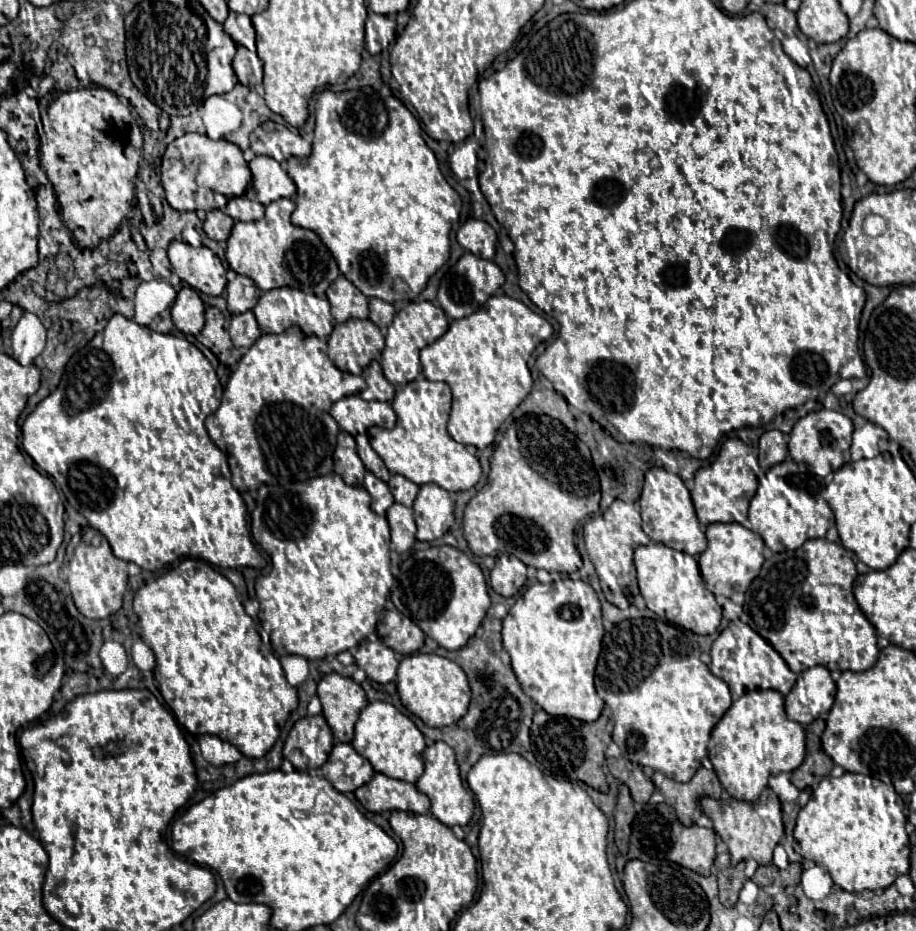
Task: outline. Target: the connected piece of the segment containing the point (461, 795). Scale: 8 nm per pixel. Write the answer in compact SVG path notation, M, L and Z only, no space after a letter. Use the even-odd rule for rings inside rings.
M436 741L424 749L424 773L416 781L416 789L422 791L424 795L428 795L428 799L432 803L430 811L440 823L444 823L448 827L454 827L454 825L464 827L470 821L472 811L474 811L474 799L462 785L452 747L446 745L444 741Z

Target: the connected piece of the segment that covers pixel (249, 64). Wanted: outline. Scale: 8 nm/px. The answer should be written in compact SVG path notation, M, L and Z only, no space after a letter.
M238 47L232 67L240 79L242 85L254 87L263 80L263 62L260 61L257 53L250 51L245 47Z

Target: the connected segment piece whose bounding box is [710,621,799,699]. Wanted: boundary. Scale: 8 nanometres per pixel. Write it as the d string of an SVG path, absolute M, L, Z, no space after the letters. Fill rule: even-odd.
M730 621L728 627L716 637L710 649L710 671L726 681L730 687L732 699L738 699L744 689L776 689L782 695L788 695L788 691L794 687L797 677L790 671L790 667L784 663L784 659L774 651L774 647L764 641L754 629L750 629L744 623Z

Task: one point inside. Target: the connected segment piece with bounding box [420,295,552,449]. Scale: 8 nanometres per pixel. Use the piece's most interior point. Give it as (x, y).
(482, 357)

